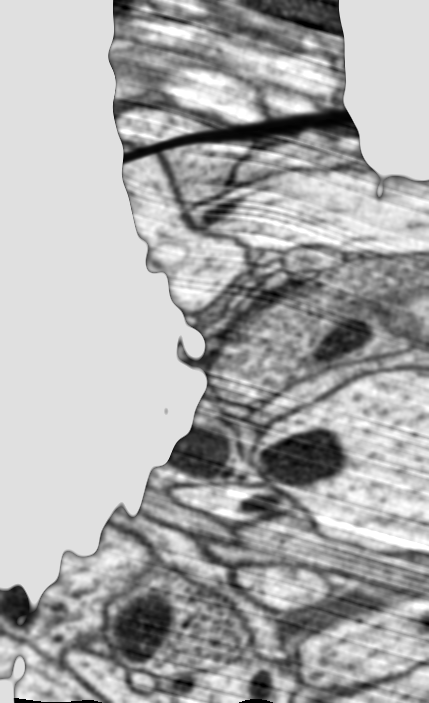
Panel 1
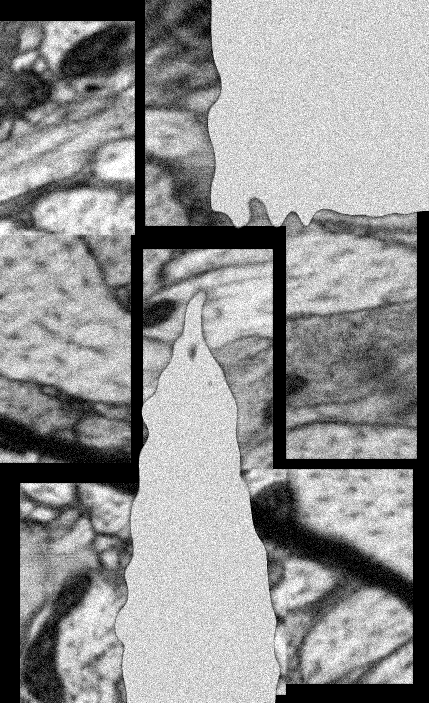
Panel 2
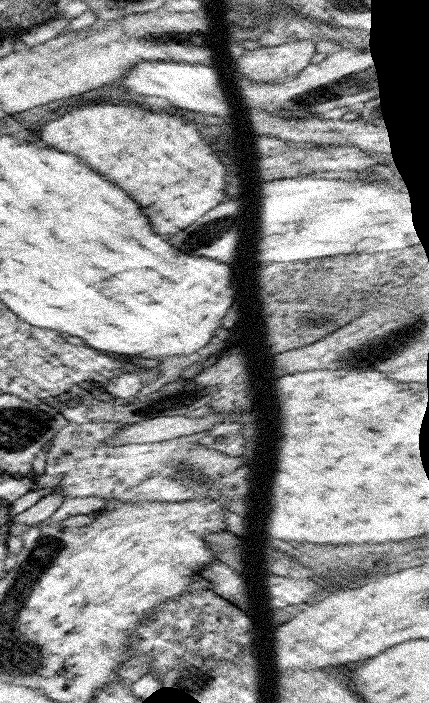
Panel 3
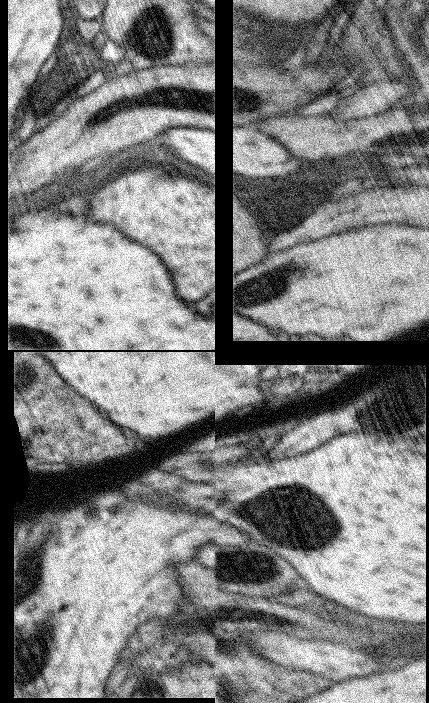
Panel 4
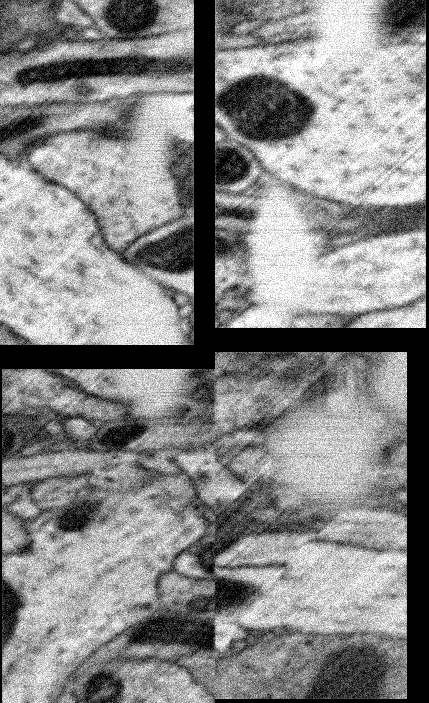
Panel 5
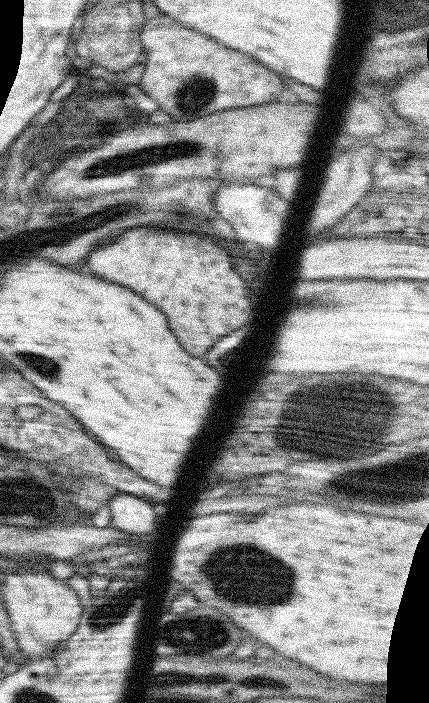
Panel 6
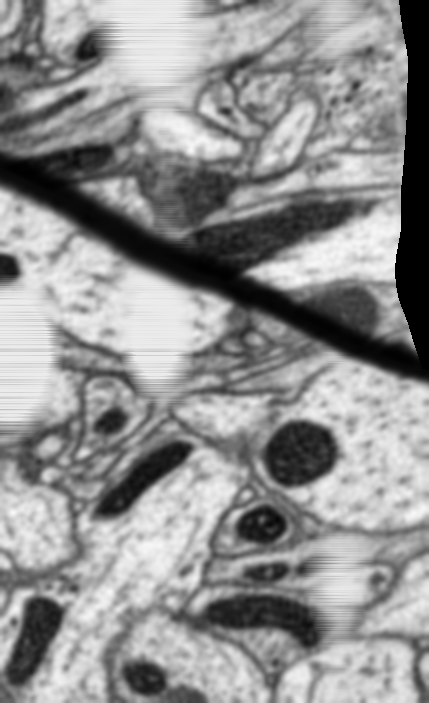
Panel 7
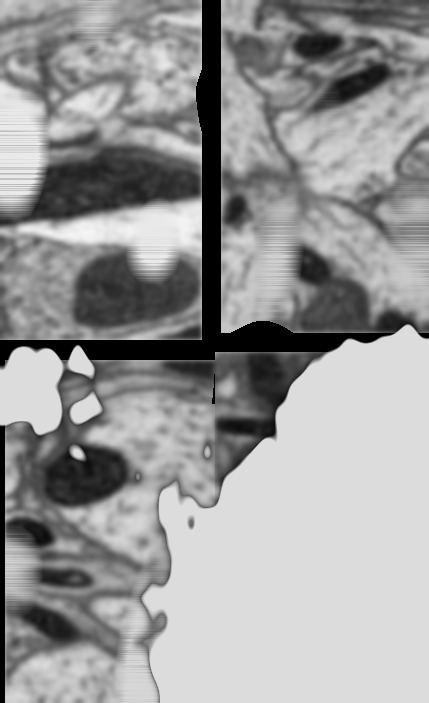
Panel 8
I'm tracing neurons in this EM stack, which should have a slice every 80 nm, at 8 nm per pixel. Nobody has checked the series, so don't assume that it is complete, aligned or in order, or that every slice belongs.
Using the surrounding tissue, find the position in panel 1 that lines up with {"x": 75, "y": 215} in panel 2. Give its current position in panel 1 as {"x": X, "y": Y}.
{"x": 156, "y": 132}

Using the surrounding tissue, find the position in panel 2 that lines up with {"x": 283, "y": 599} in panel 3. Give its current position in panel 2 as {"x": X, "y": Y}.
{"x": 328, "y": 589}

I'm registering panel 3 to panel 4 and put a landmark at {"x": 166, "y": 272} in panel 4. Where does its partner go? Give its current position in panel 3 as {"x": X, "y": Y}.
{"x": 139, "y": 206}

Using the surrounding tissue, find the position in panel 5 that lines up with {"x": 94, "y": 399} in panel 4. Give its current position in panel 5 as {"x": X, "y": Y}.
{"x": 9, "y": 328}

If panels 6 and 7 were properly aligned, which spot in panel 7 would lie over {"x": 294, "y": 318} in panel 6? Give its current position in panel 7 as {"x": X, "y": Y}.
{"x": 297, "y": 238}

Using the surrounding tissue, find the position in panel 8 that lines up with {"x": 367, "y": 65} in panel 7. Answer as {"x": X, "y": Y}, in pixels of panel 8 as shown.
{"x": 192, "y": 58}

